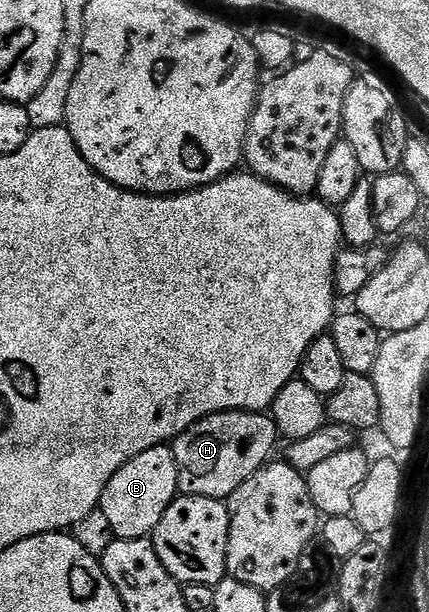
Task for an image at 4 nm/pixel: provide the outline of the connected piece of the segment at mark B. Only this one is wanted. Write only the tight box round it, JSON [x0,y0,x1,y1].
[98,444,178,538]

